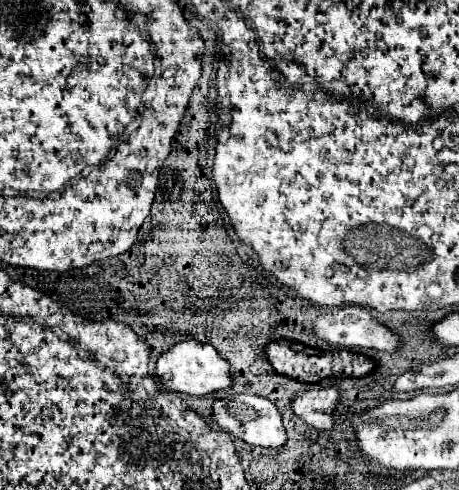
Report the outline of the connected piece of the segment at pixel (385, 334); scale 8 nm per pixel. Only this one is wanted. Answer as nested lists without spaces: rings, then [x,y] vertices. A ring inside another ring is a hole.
[[[344,307],[344,309],[328,311],[328,313],[320,315],[316,319],[314,333],[320,339],[326,339],[328,343],[344,345],[344,347],[350,347],[350,349],[352,347],[362,347],[362,349],[376,349],[376,351],[384,351],[384,353],[396,353],[398,347],[402,345],[402,339],[394,331],[390,331],[384,323],[374,319],[362,307]]]

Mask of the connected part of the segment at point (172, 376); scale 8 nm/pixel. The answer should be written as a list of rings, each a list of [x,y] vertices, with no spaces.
[[[182,341],[174,345],[170,351],[160,355],[156,361],[156,375],[168,391],[188,393],[188,395],[208,395],[214,391],[224,391],[234,385],[232,365],[218,355],[212,345],[200,341]]]

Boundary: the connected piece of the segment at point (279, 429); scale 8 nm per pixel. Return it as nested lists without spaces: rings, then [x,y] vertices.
[[[228,393],[224,399],[218,399],[212,407],[212,419],[218,423],[220,429],[228,431],[232,437],[248,443],[248,445],[260,445],[260,447],[282,447],[286,445],[286,429],[282,425],[280,411],[274,403],[270,403],[264,397],[258,395],[246,395],[246,393]]]

